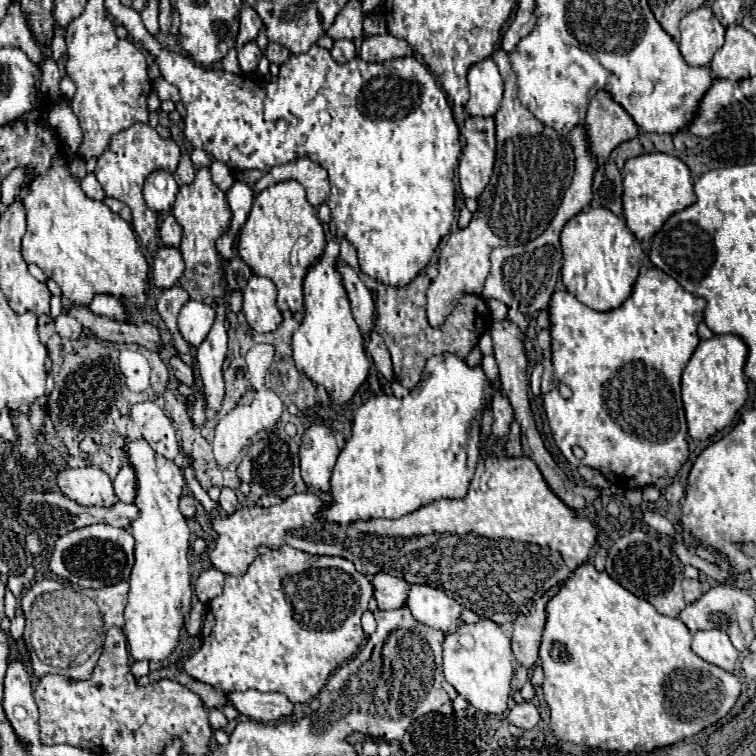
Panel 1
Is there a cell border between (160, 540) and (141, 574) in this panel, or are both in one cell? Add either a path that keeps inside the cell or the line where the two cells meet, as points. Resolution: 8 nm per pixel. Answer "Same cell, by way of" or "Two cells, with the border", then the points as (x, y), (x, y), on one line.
Same cell, by way of (159, 560)

